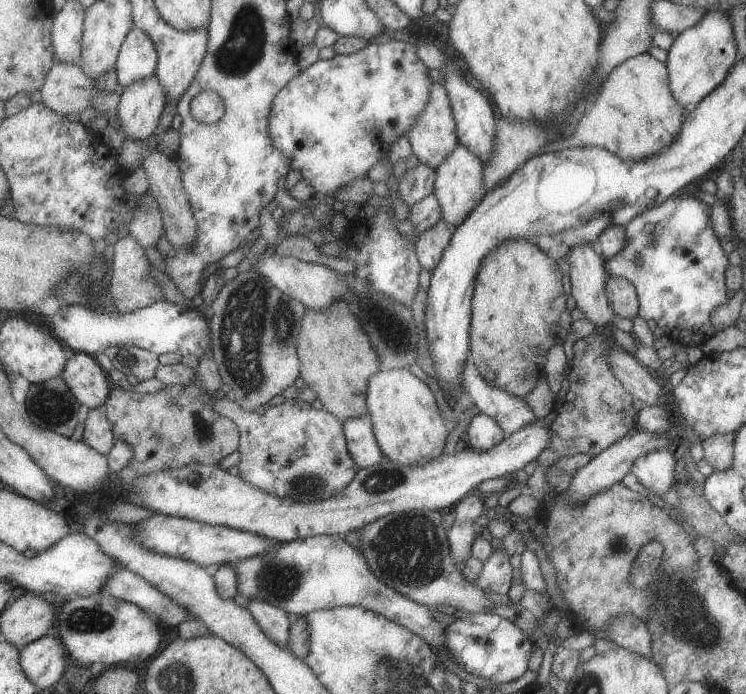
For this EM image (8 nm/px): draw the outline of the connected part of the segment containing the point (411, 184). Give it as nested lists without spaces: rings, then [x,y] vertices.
[[[417,164],[415,168],[407,170],[407,172],[399,172],[395,174],[397,186],[399,186],[399,198],[403,200],[403,204],[407,208],[415,206],[417,202],[421,202],[423,198],[431,196],[435,190],[435,170],[429,164]]]

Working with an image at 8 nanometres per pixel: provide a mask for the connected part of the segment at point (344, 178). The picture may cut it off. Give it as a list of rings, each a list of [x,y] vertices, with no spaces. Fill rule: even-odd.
[[[383,38],[369,42],[363,50],[355,54],[335,56],[331,60],[317,60],[309,68],[301,70],[279,94],[273,98],[269,114],[269,136],[273,146],[277,146],[289,160],[291,168],[301,172],[313,192],[323,192],[327,196],[333,190],[363,178],[367,170],[379,162],[379,158],[389,154],[391,144],[411,130],[415,118],[423,112],[429,102],[429,78],[427,68],[415,58],[415,44],[395,42]]]

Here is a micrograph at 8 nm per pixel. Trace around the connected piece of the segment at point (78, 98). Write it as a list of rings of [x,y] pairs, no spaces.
[[[53,62],[39,92],[41,102],[49,110],[67,116],[69,112],[81,112],[91,106],[93,84],[79,64]]]

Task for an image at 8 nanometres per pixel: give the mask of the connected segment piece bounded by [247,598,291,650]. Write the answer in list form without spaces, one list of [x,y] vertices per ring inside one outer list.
[[[249,600],[247,602],[247,610],[251,612],[251,616],[257,620],[259,628],[267,634],[267,638],[281,646],[281,648],[287,648],[289,650],[289,628],[291,628],[291,616],[269,604],[269,602],[263,602],[263,600]]]

